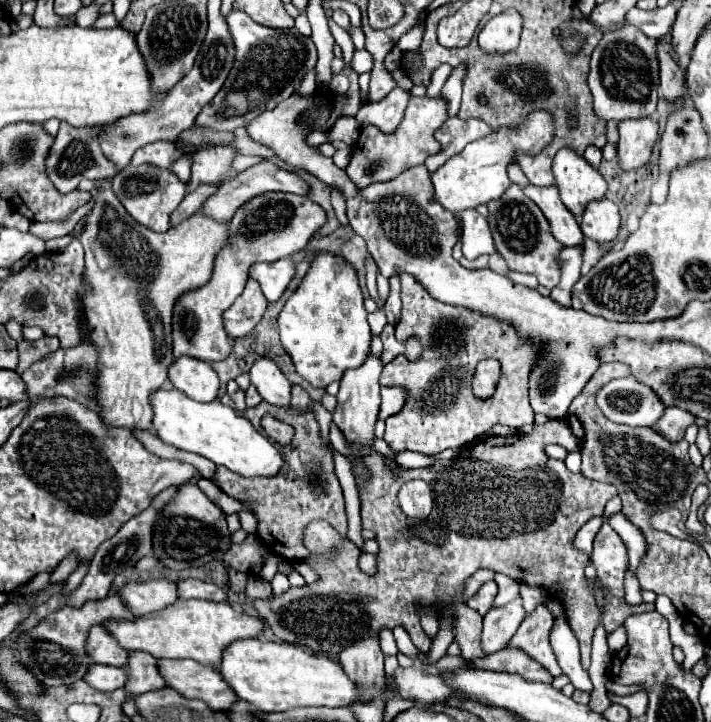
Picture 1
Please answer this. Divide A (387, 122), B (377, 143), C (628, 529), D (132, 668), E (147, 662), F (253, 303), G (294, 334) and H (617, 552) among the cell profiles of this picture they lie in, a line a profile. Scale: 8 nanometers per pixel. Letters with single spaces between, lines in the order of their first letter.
A
B
C
D E
F
G
H

